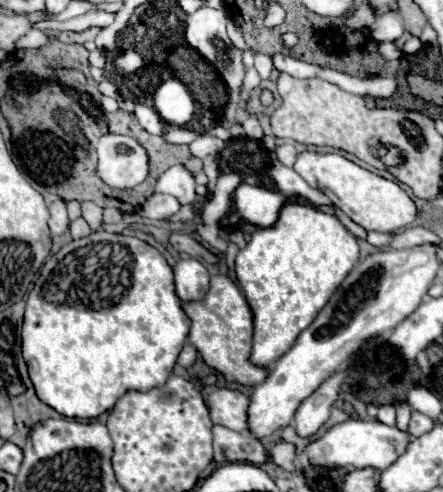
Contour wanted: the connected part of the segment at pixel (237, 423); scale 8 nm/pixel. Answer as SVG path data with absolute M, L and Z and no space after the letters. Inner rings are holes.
M210 389L210 419L234 431L248 431L248 405L250 399L232 389Z

